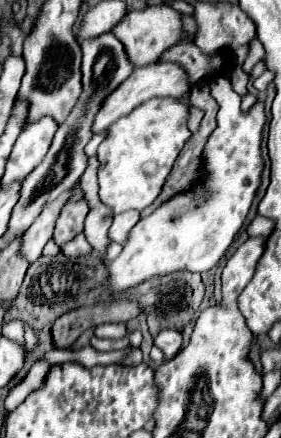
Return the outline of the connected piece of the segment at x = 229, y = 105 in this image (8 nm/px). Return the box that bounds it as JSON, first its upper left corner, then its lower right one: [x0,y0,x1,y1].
[107,76,265,296]

